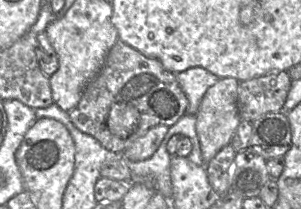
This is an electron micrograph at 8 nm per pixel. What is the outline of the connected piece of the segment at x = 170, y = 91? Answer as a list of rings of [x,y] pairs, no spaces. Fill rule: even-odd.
[[[118,39],[109,51],[100,73],[86,86],[78,104],[68,114],[72,123],[82,132],[94,137],[104,148],[115,153],[123,153],[137,139],[157,125],[171,127],[186,114],[188,99],[183,92],[176,74],[167,70],[159,60],[144,56],[141,52]],[[125,102],[139,112],[139,123],[134,133],[126,139],[113,135],[107,127],[107,117],[113,103]]]

